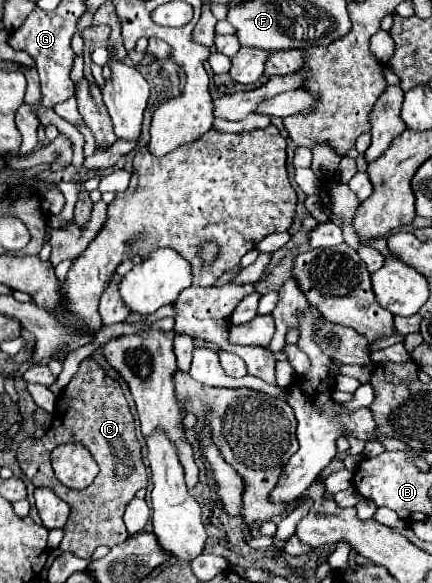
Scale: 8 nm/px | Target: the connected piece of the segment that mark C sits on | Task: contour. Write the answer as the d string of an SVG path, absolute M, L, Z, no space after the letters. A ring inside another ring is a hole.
M85 359L81 361L79 371L73 375L71 383L59 395L57 409L48 430L41 439L25 439L17 449L17 461L35 487L49 487L57 497L69 503L71 517L67 519L65 537L59 547L63 553L71 551L89 561L99 545L113 547L129 537L123 523L125 507L135 497L135 493L149 483L141 457L141 445L135 435L133 413L119 383L113 381L93 359ZM63 443L85 445L99 463L99 475L89 487L67 489L55 477L49 455L53 447Z

